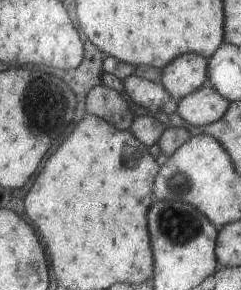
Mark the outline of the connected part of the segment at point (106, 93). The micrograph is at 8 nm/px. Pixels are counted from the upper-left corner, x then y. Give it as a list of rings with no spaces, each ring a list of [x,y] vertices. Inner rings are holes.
[[[104,83],[88,93],[88,113],[106,119],[120,130],[131,130],[136,115],[133,115],[127,99]]]

